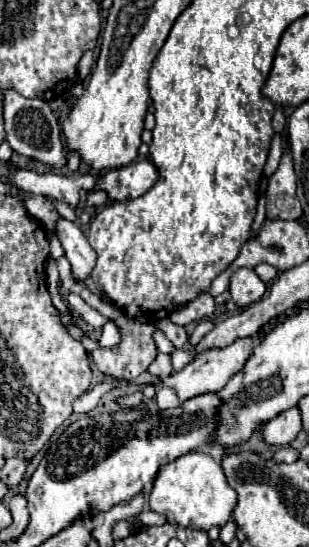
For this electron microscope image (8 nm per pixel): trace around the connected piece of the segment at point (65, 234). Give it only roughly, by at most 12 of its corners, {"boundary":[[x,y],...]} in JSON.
{"boundary":[[60,218],[56,236],[72,264],[74,282],[84,282],[96,252],[78,224]]}

